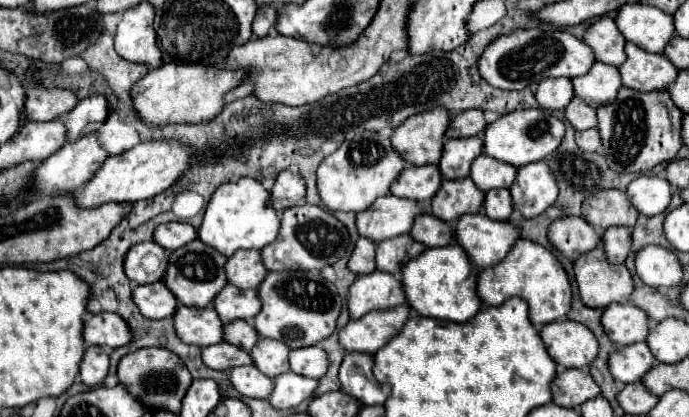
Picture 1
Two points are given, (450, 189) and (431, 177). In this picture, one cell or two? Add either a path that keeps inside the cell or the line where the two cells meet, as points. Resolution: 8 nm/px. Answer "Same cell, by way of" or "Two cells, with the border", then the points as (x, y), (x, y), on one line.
Two cells, with the border (428, 204), (433, 199), (433, 196), (435, 196), (435, 194), (437, 194), (437, 192), (440, 190), (442, 181), (444, 179)

